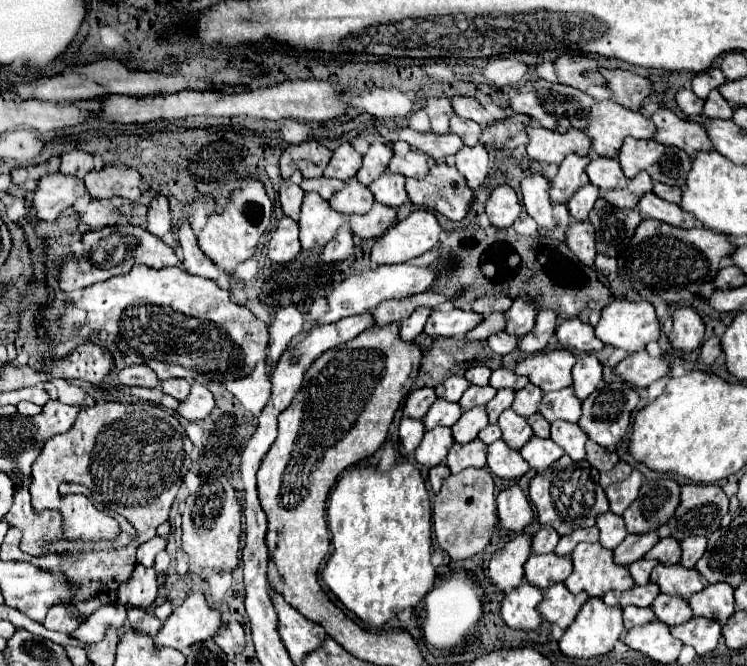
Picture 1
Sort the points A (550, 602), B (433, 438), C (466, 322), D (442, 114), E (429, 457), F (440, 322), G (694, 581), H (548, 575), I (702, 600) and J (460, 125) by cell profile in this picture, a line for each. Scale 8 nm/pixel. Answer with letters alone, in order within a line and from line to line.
A
B E
C F
D
G
H
I
J

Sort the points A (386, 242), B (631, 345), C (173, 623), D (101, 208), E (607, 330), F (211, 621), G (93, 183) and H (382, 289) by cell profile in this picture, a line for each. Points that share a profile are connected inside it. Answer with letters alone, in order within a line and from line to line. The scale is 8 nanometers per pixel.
A
B E
C F
D
G
H

